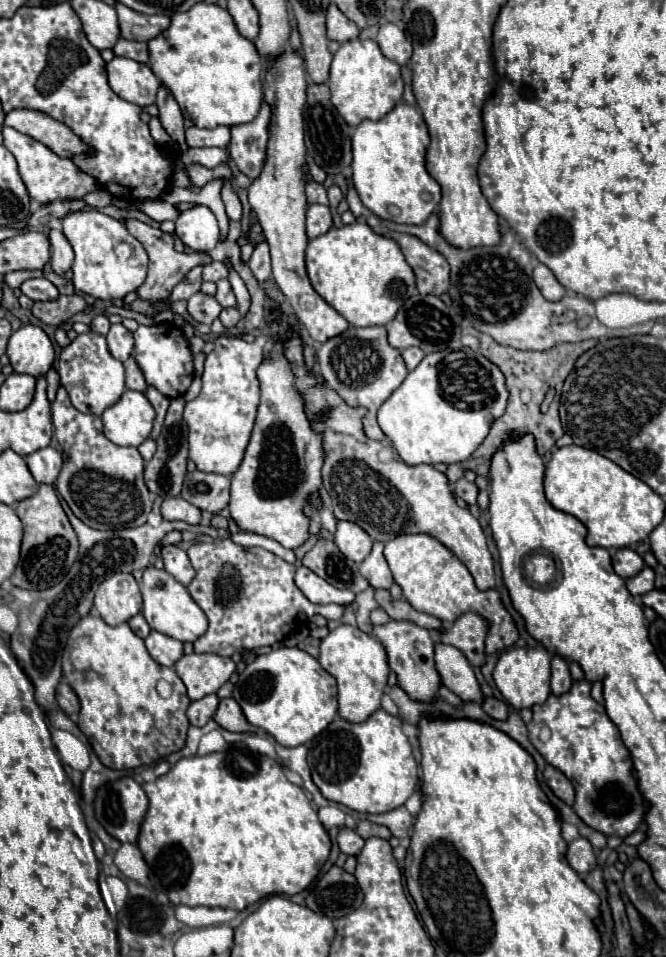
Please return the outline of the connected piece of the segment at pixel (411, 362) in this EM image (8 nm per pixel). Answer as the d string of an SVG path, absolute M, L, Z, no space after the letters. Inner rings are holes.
M405 348L403 352L403 360L405 360L405 366L407 366L407 370L413 370L421 360L423 360L423 352L421 352L421 348Z

